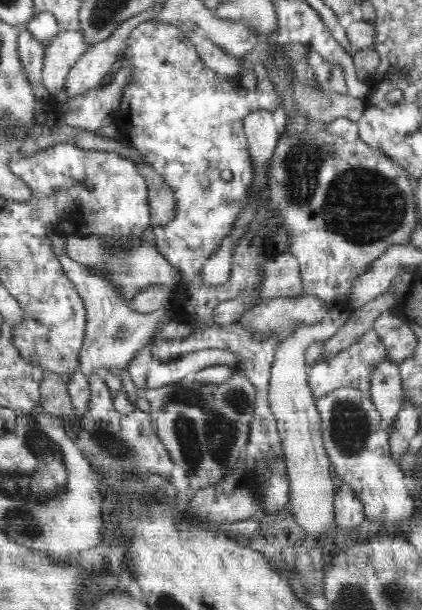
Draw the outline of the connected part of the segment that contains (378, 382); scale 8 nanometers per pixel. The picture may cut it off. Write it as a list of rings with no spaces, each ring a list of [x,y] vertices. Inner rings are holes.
[[[392,359],[379,362],[371,374],[372,386],[368,396],[380,414],[382,428],[388,431],[403,406],[403,386],[398,363]]]

